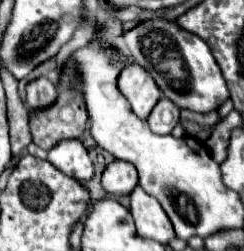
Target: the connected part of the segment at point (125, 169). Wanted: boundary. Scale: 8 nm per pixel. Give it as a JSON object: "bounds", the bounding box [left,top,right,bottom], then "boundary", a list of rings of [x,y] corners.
{"bounds":[101,160,137,196],"boundary":[[[113,160],[105,168],[101,182],[109,194],[115,194],[115,196],[131,194],[133,188],[137,186],[137,168],[131,162]]]}

